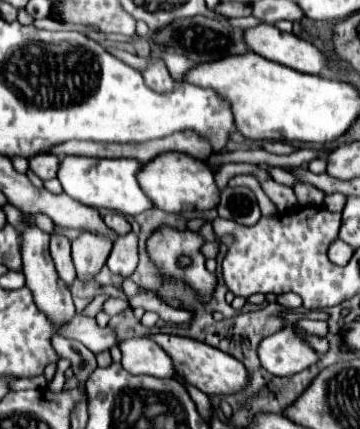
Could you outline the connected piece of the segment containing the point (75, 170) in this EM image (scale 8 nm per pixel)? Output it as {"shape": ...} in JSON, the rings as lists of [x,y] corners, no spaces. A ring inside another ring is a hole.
{"shape":[[[64,157],[58,169],[58,179],[64,187],[64,193],[72,199],[96,207],[96,209],[112,209],[122,215],[138,215],[152,209],[152,201],[142,191],[138,183],[138,173],[144,163],[138,159],[96,159],[96,157]]]}

